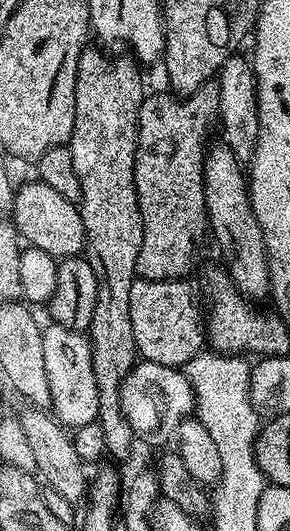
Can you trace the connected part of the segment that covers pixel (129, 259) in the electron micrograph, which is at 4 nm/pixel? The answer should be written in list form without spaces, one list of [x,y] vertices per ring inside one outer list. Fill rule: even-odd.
[[[88,46],[81,53],[81,57],[77,61],[77,93],[75,94],[75,116],[73,117],[73,133],[71,134],[71,142],[69,144],[73,155],[73,169],[77,172],[77,181],[81,181],[81,193],[77,200],[77,206],[81,213],[81,221],[85,225],[85,257],[91,263],[93,273],[97,277],[97,303],[93,305],[93,319],[87,327],[86,334],[91,340],[91,356],[93,357],[93,373],[97,377],[97,389],[99,390],[99,418],[97,422],[101,425],[101,429],[105,429],[105,445],[107,453],[115,459],[123,459],[131,451],[131,446],[136,446],[137,440],[135,431],[129,425],[129,421],[123,416],[123,406],[121,405],[121,397],[119,396],[119,387],[125,381],[125,377],[131,372],[132,367],[137,362],[137,352],[135,350],[135,338],[133,337],[133,321],[129,321],[129,289],[133,285],[133,281],[137,278],[135,266],[137,265],[137,253],[141,253],[141,209],[139,208],[139,198],[137,197],[137,189],[135,188],[135,178],[133,177],[133,169],[135,168],[135,150],[137,149],[137,125],[139,124],[139,110],[141,109],[141,101],[145,94],[143,88],[143,75],[140,64],[134,58],[127,59],[110,59],[106,50],[100,49],[98,46]]]

